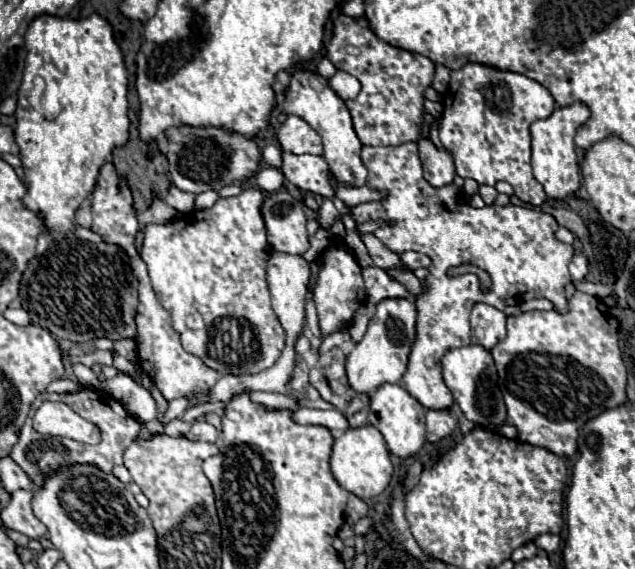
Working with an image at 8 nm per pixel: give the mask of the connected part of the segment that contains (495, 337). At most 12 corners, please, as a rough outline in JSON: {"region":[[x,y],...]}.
{"region":[[488,304],[470,316],[472,344],[492,350],[506,336],[504,312]]}

